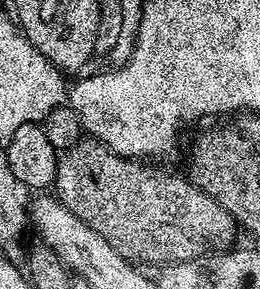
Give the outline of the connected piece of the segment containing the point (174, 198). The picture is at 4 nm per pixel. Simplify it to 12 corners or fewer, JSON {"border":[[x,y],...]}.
{"border":[[80,143],[57,199],[138,266],[229,249],[185,175]]}

